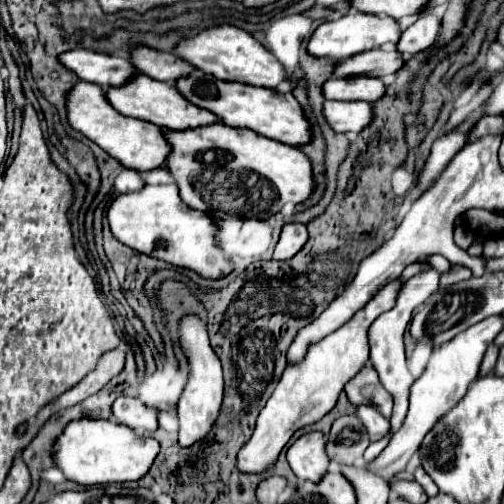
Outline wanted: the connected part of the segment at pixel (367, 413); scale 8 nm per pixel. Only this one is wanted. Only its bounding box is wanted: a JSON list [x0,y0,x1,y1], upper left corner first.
[357,406,391,442]

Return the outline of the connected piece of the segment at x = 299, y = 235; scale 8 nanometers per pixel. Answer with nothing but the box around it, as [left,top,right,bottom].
[273,224,309,260]

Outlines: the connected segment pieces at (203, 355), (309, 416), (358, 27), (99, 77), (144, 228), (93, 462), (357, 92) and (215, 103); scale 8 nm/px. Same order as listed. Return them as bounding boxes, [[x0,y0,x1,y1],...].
[[179,316,223,448],[237,278,405,472],[307,12,403,62],[61,48,139,88],[107,184,233,280],[55,420,159,486],[323,76,385,102],[175,72,311,146]]

